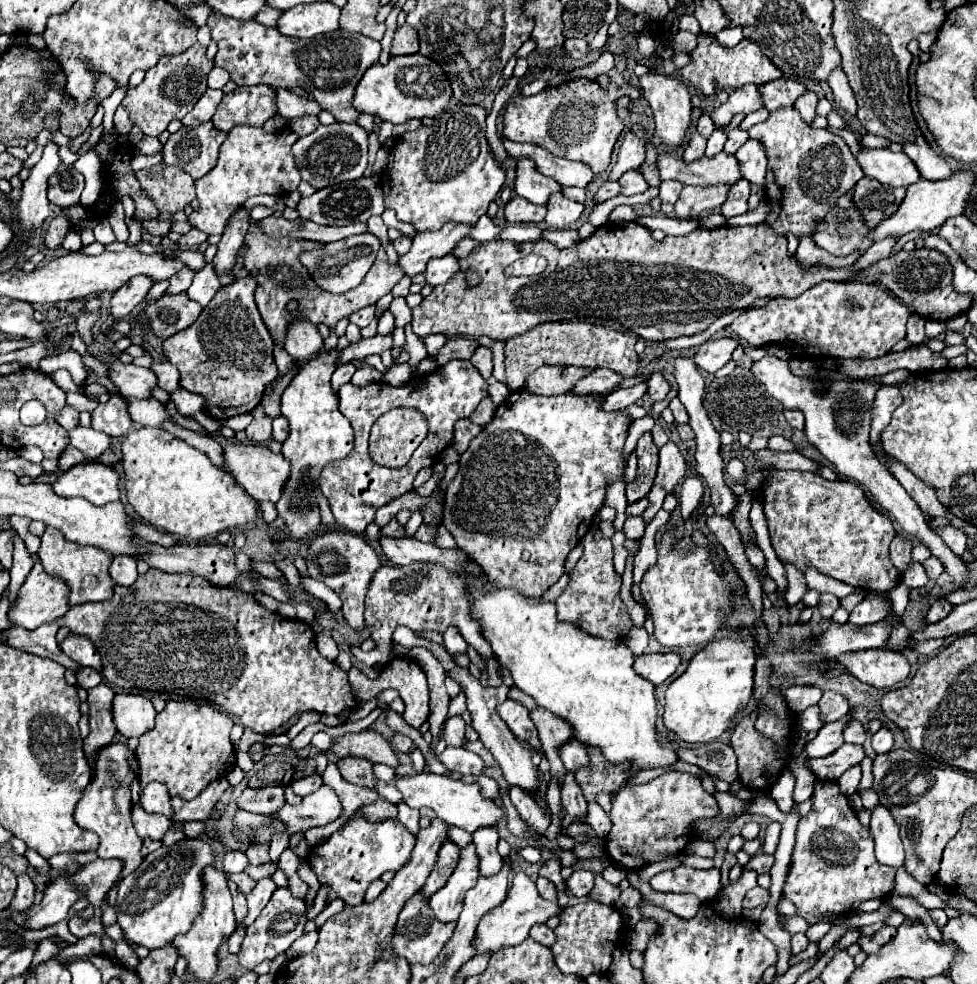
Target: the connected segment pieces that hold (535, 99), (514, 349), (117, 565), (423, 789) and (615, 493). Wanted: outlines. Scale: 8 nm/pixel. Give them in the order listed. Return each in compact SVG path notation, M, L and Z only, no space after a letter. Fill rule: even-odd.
M573 80L573 82L565 82L559 88L547 88L535 96L515 96L507 104L507 110L503 116L503 134L507 138L511 138L513 142L531 142L531 144L547 148L555 156L585 162L595 174L603 174L607 170L607 166L611 164L613 146L623 130L623 122L617 118L617 110L613 106L613 100L617 100L619 96L628 96L635 100L640 96L640 89L628 85L615 86L613 82L609 84L609 88L601 88L593 80ZM583 100L587 100L587 104L585 104L587 108L591 106L591 124L589 126L581 126L581 116L577 110L577 106L581 106L581 104L575 104L575 102L583 102Z
M545 322L529 332L509 338L505 342L505 370L507 386L519 390L525 386L525 380L543 364L559 366L589 366L589 368L611 368L619 374L635 376L637 372L637 354L635 354L637 336L623 334L607 326L595 326L587 322Z
M115 556L109 574L119 586L133 586L137 580L137 562L131 556Z
M419 772L419 774L403 774L403 776L395 774L395 786L401 790L407 806L417 810L423 806L433 808L443 822L459 826L467 832L475 832L481 826L497 826L497 822L503 816L501 808L493 800L487 800L481 796L479 784L463 784L461 780L453 780L449 776Z
M621 475L615 482L612 482L607 487L604 504L615 508L616 517L613 521L613 526L615 531L622 530L624 522L627 518L625 511L628 506L625 494L624 475Z

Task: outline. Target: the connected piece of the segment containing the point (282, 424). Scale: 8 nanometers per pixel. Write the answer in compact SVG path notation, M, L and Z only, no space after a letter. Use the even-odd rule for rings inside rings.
M277 416L273 418L273 440L279 440L283 442L287 438L287 432L289 432L289 422L285 420L285 416Z

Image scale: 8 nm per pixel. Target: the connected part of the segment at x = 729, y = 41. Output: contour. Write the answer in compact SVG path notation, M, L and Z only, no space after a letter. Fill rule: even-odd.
M741 26L735 28L726 28L718 32L715 37L722 46L729 48L736 46L743 39L743 28Z

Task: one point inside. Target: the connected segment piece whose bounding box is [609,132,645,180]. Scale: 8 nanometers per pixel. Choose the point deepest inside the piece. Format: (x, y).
(632, 152)

